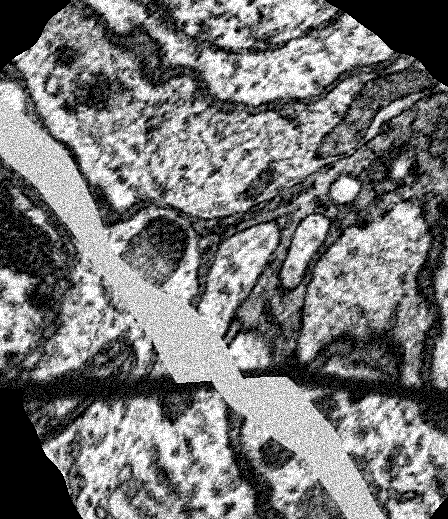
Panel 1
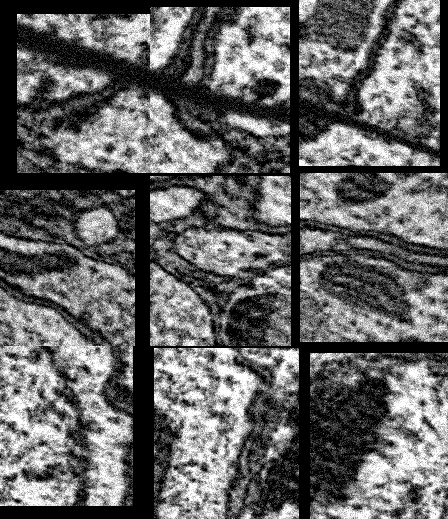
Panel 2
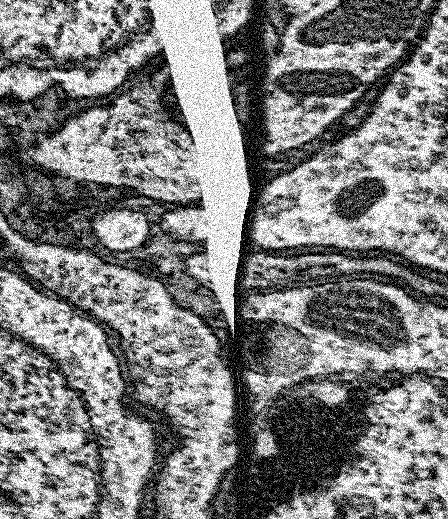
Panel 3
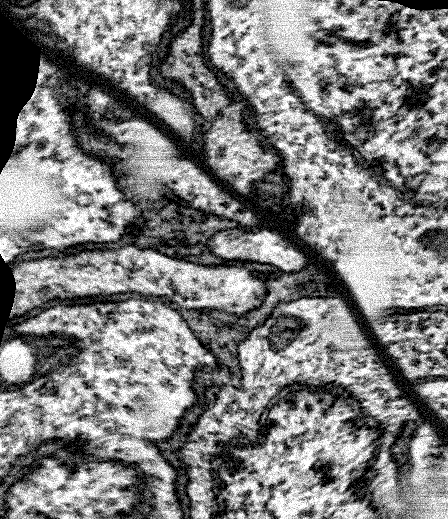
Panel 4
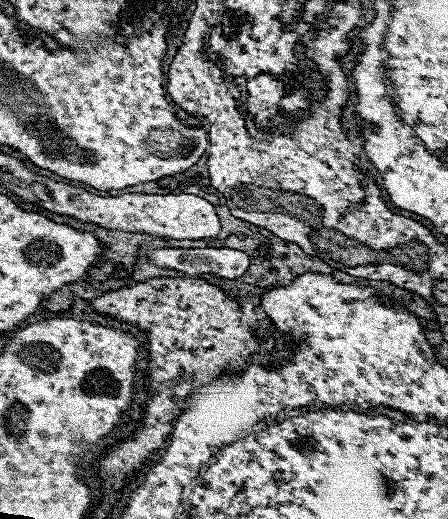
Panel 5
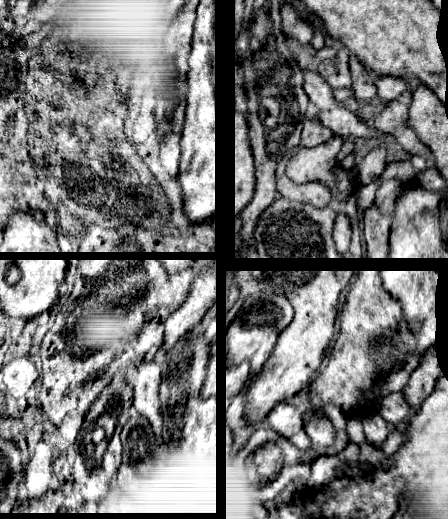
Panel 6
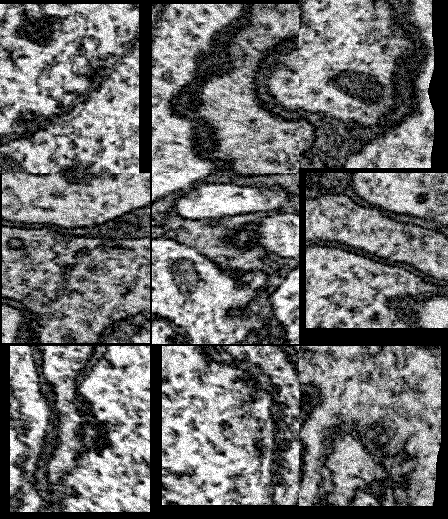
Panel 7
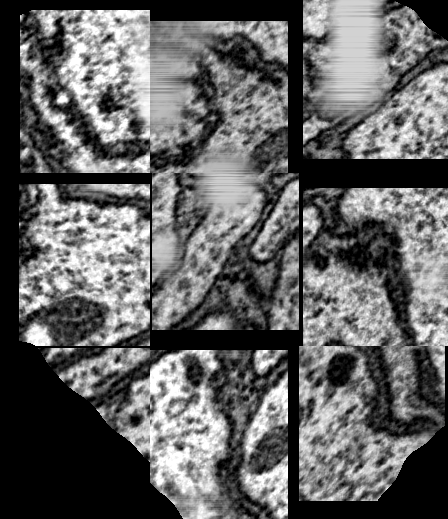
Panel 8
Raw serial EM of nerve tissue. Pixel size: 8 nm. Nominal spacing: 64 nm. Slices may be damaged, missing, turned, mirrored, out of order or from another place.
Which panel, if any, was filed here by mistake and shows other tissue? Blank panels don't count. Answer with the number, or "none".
6

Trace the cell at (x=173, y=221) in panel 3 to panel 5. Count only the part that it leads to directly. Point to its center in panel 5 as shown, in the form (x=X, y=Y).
(x=227, y=262)

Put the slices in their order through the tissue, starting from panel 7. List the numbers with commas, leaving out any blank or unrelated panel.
7, 4, 8, 5, 1, 2, 3

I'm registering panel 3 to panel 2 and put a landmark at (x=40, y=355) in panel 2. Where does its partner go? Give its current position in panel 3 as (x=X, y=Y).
(x=44, y=371)

